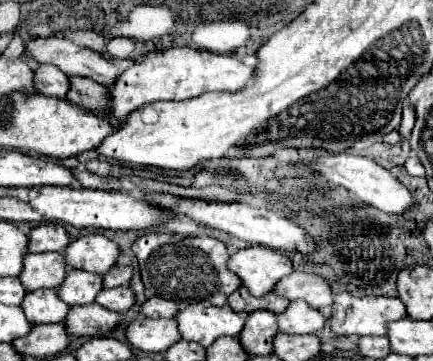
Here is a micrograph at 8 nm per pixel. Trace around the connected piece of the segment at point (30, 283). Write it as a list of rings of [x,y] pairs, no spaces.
[[[62,252],[28,254],[24,258],[24,272],[20,274],[22,284],[32,290],[58,288],[68,274],[68,262]]]

